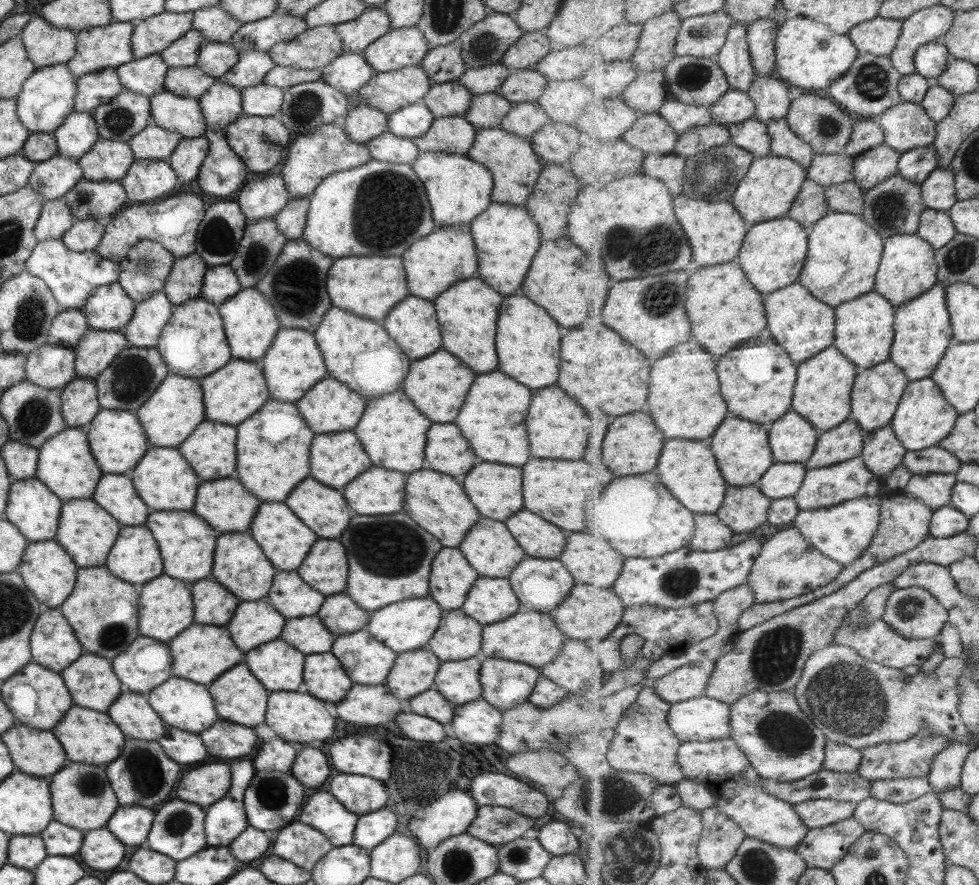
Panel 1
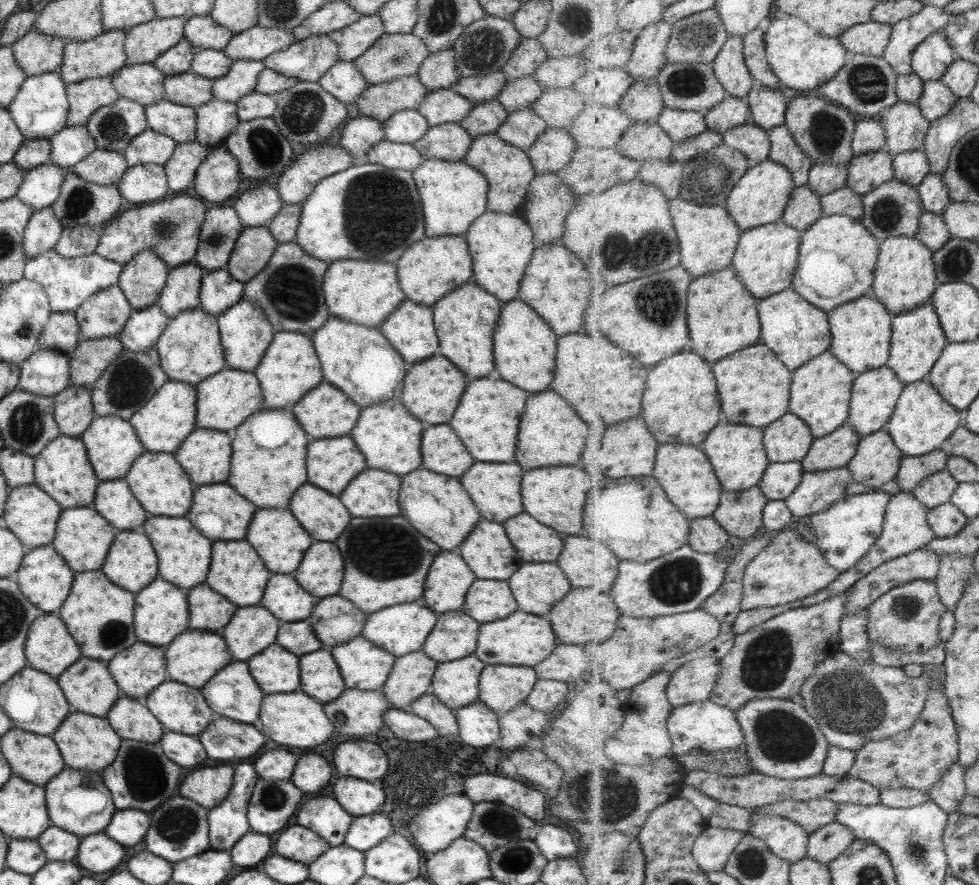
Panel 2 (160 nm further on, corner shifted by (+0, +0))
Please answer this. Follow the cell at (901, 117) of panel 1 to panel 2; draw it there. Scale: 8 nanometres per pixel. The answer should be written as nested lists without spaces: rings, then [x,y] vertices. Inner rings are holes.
[[[899,101],[881,113],[877,120],[885,128],[887,145],[884,150],[893,156],[922,150],[931,128],[931,122],[917,103]]]

